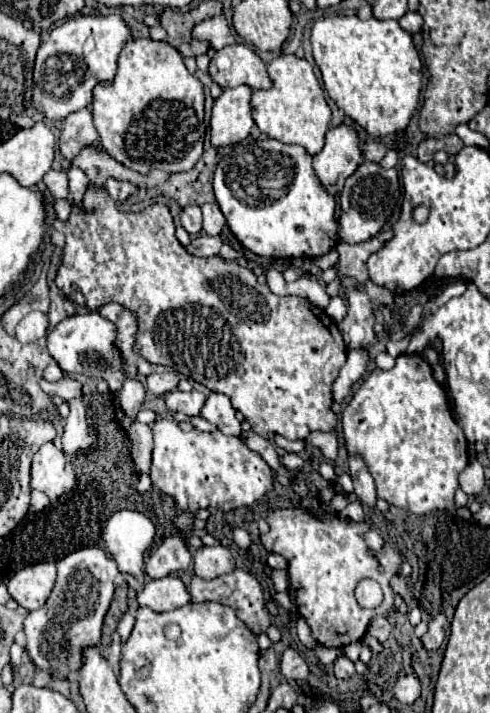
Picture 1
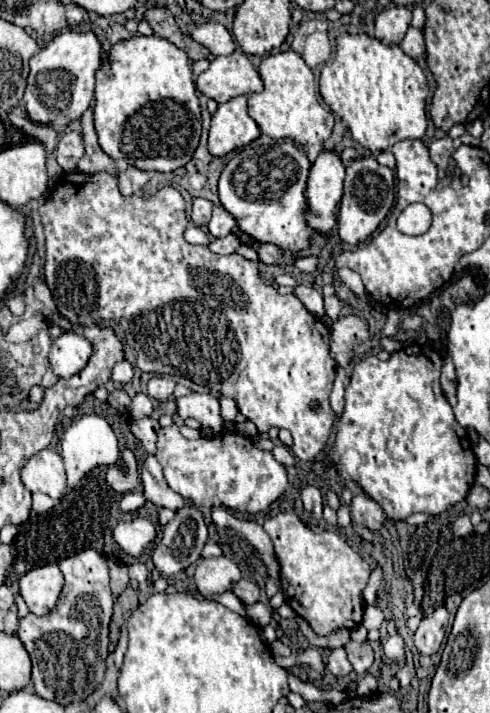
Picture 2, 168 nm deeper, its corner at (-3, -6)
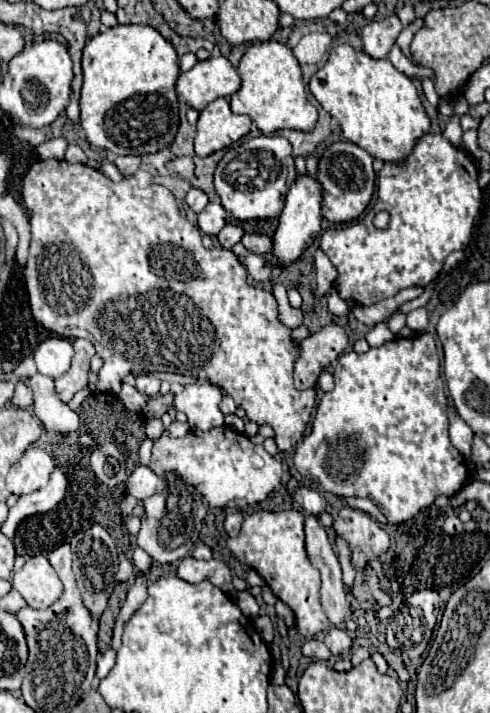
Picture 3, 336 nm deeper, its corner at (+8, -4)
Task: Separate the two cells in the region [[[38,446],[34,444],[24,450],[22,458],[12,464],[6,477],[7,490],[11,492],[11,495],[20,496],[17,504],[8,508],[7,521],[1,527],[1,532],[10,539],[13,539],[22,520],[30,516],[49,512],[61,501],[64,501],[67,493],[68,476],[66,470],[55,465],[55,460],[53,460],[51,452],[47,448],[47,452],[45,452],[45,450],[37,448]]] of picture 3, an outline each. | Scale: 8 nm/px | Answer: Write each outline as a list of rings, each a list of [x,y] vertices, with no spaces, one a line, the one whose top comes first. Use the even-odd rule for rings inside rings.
[[[34,444],[24,450],[24,454],[22,454],[22,458],[18,459],[18,462],[12,464],[11,469],[7,474],[7,490],[11,492],[11,495],[23,496],[26,494],[31,494],[36,490],[39,490],[45,487],[49,479],[51,477],[51,473],[53,473],[54,467],[56,467],[55,460],[53,460],[51,452],[49,450],[41,450],[41,448],[37,448],[39,445]]]
[[[56,466],[51,473],[48,484],[31,494],[19,497],[15,506],[8,508],[7,521],[3,523],[1,532],[13,539],[17,527],[27,517],[44,514],[64,501],[67,493],[68,476],[66,470]]]

